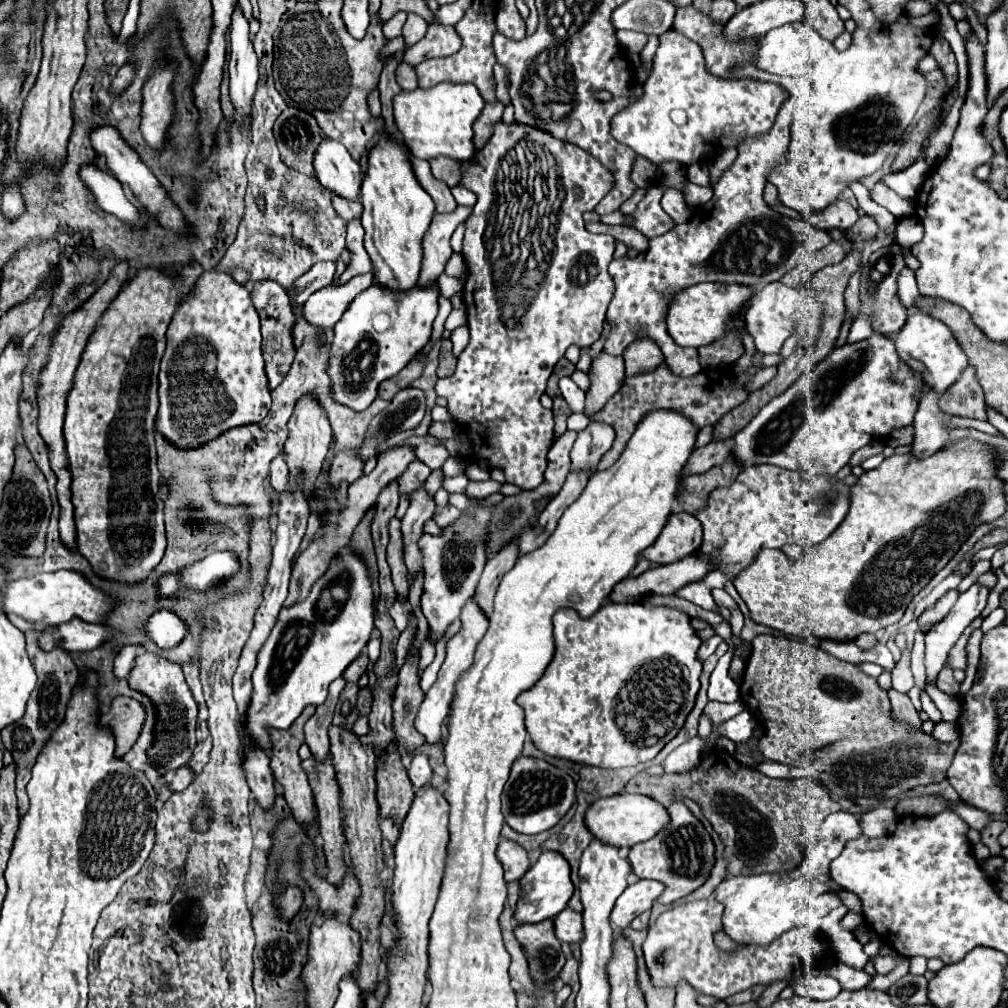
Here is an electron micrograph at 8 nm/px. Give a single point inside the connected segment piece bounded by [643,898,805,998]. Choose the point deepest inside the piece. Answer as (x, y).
(679, 946)

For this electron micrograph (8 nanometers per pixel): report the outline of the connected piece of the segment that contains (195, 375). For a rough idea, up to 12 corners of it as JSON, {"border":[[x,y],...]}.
{"border":[[203,272],[173,316],[157,424],[179,446],[271,408],[249,288]]}

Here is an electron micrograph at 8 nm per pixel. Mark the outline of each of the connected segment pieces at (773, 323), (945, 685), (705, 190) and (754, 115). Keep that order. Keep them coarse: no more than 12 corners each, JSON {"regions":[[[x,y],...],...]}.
{"regions":[[[767,284],[745,314],[755,348],[775,354],[793,334],[795,288]],[[945,666],[937,677],[937,687],[956,695],[960,684],[953,669]],[[689,182],[683,184],[691,206],[705,204],[713,196],[711,186],[695,186]],[[665,32],[611,136],[657,166],[771,130],[777,84]]]}

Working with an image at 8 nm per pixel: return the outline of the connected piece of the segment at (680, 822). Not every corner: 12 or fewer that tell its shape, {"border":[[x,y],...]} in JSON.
{"border":[[681,798],[671,822],[629,852],[641,878],[665,884],[661,904],[697,890],[715,844]]}

